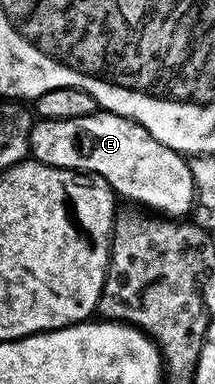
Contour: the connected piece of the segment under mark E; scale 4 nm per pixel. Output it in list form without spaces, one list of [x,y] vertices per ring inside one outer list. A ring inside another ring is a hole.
[[[97,109],[93,115],[74,117],[66,121],[37,118],[32,124],[28,149],[31,158],[51,167],[101,175],[121,200],[129,199],[132,202],[129,204],[139,205],[149,212],[159,213],[164,217],[184,217],[191,212],[194,201],[194,182],[188,168],[189,160],[185,156],[176,154],[166,145],[154,141],[154,137],[150,137],[150,133],[142,129],[142,125],[121,115]]]

